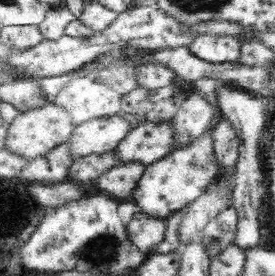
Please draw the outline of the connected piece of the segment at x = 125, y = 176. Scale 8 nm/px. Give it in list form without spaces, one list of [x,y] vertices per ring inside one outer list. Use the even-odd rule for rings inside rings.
[[[121,163],[119,166],[102,173],[92,184],[99,191],[125,199],[123,205],[128,206],[135,187],[141,181],[145,167],[139,163]]]

